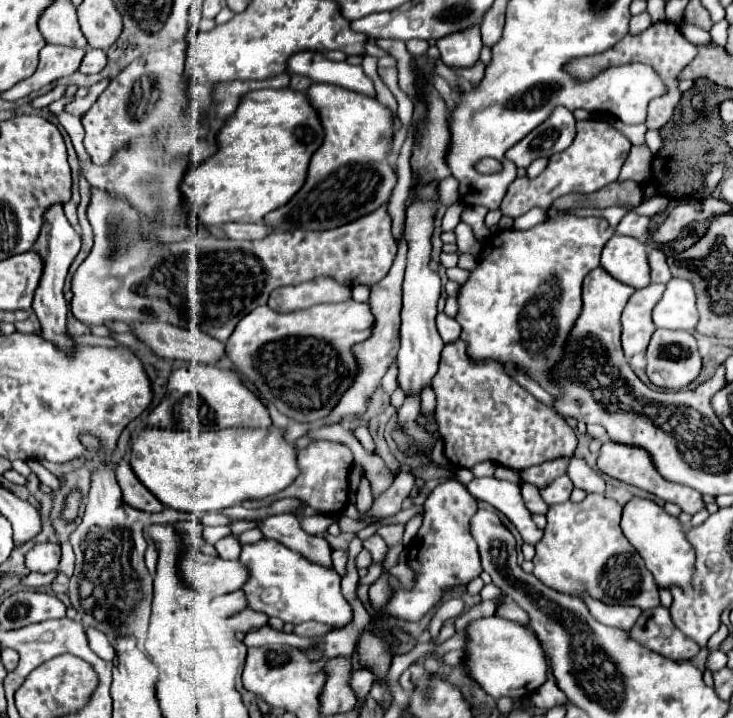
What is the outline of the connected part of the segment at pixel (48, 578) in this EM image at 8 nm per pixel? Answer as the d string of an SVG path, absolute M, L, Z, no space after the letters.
M31 572L31 574L27 574L25 578L21 578L21 584L23 584L23 586L29 586L29 588L49 586L51 582L55 582L55 572L49 572L49 574L39 574L39 572Z

